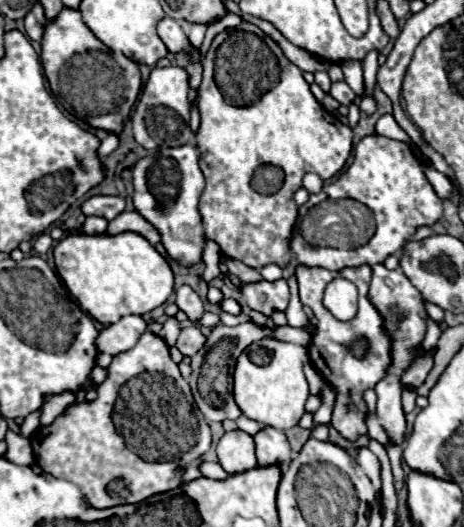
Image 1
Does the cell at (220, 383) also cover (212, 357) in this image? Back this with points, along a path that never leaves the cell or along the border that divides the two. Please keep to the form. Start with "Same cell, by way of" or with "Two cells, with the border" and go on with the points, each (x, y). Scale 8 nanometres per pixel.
Same cell, by way of (220, 382)

